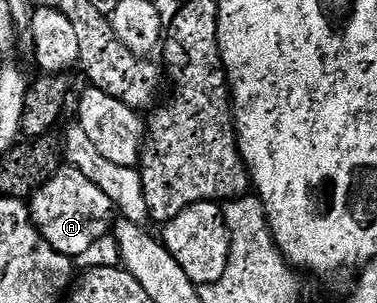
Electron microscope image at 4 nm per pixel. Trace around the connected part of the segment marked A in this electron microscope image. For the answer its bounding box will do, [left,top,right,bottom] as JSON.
[31,167,115,259]

